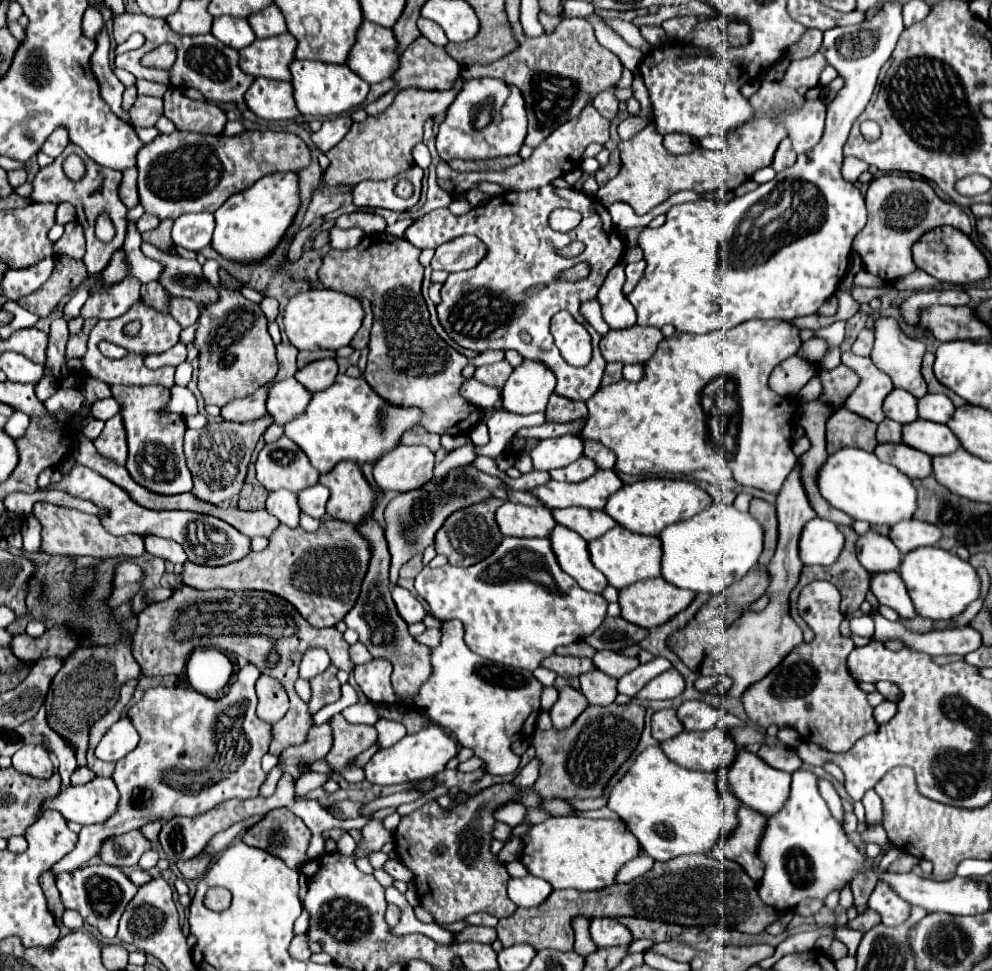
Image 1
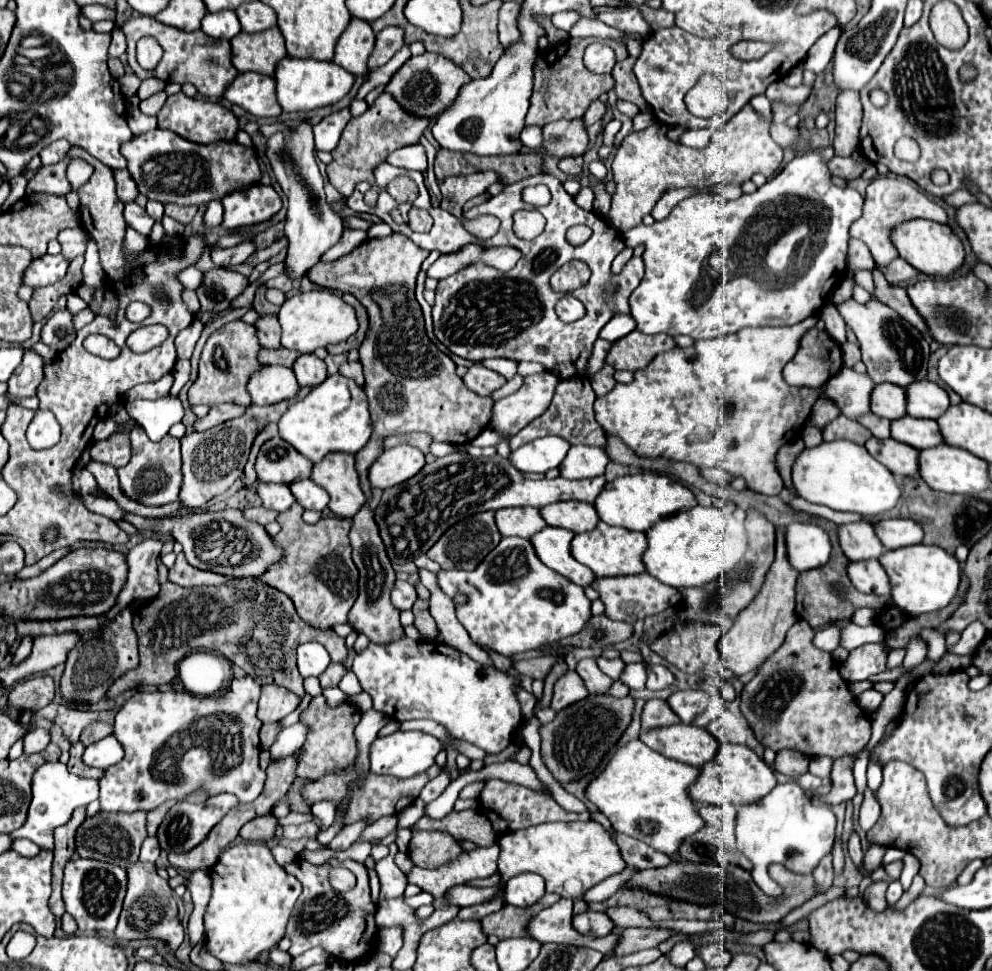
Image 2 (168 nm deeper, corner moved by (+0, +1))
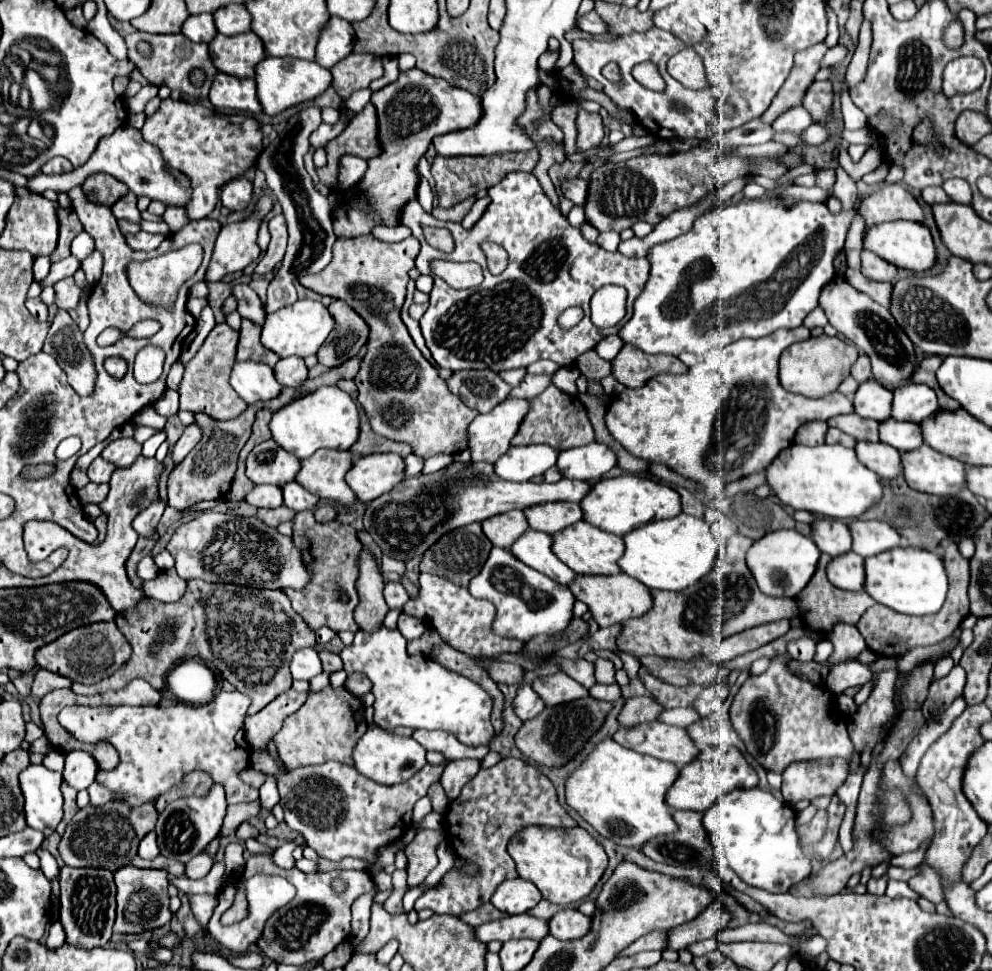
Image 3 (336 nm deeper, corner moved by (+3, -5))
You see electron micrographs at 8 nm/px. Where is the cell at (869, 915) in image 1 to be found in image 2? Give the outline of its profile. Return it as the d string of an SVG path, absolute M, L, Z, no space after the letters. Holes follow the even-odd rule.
M872 882L864 890L864 900L868 902L870 908L882 912L888 906L888 902L886 902L886 888L888 888L888 882Z

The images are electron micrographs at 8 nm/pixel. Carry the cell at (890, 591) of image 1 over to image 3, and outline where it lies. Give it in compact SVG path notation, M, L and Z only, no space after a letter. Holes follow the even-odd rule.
M855 552L843 554L843 558L835 558L835 560L829 562L827 576L841 590L863 592L863 586L865 586L865 560Z

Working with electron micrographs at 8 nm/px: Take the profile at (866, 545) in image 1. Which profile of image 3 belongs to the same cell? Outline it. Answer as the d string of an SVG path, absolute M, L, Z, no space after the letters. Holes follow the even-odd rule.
M819 518L811 526L813 526L815 544L819 546L821 552L829 554L831 558L837 558L853 550L851 530L845 522L839 522L833 518Z

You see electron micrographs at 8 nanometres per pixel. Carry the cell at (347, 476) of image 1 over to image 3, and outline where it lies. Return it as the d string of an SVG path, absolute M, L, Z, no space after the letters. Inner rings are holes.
M317 450L307 462L301 462L297 482L321 500L331 500L343 508L357 502L355 492L345 482L345 474L353 468L349 450Z

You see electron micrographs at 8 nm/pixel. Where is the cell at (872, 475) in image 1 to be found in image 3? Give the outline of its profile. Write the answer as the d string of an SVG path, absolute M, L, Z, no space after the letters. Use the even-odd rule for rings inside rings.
M791 444L767 468L767 482L785 506L839 520L859 518L883 498L879 476L859 462L855 450L839 444L821 444L813 448Z

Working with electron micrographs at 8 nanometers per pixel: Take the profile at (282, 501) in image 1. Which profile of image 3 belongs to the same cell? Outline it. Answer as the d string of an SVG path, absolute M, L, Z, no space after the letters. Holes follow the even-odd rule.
M263 484L263 486L255 486L247 498L245 498L251 506L255 508L279 508L283 506L283 494L279 486L271 486L271 484Z

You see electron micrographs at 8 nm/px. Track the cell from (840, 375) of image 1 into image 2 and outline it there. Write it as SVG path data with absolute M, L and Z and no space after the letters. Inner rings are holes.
M826 398L824 400L818 400L814 410L812 410L812 416L808 420L808 424L812 426L818 426L818 428L824 428L828 422L832 422L836 416L838 416L838 408L834 404L830 404Z

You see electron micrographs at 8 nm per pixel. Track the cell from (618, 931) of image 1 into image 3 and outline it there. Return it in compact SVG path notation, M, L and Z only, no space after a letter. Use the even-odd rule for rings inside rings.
M563 908L549 920L549 932L559 940L583 938L591 932L591 918L581 914L579 910Z

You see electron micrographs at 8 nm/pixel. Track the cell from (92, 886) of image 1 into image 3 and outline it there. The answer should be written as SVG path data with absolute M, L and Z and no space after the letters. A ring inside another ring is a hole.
M63 866L61 872L61 924L67 934L67 944L95 948L111 940L111 926L115 922L115 880L113 872L105 868L71 868Z

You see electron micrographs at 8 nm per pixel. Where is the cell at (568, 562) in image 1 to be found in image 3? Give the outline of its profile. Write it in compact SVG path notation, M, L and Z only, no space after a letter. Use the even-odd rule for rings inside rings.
M527 530L513 546L511 546L511 552L521 560L525 562L527 566L547 574L549 578L553 578L555 582L559 584L565 584L569 586L577 576L575 572L565 566L553 552L553 538L545 532L535 532L535 530Z

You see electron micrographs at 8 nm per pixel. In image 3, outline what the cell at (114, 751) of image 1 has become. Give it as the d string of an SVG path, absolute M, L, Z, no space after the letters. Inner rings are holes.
M71 750L65 754L65 770L63 770L63 780L77 788L85 790L95 782L95 774L99 772L97 760L83 750Z

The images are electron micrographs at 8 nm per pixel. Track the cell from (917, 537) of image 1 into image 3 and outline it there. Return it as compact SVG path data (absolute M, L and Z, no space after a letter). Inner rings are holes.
M855 520L849 526L855 538L855 552L863 558L901 546L901 534L885 522Z

